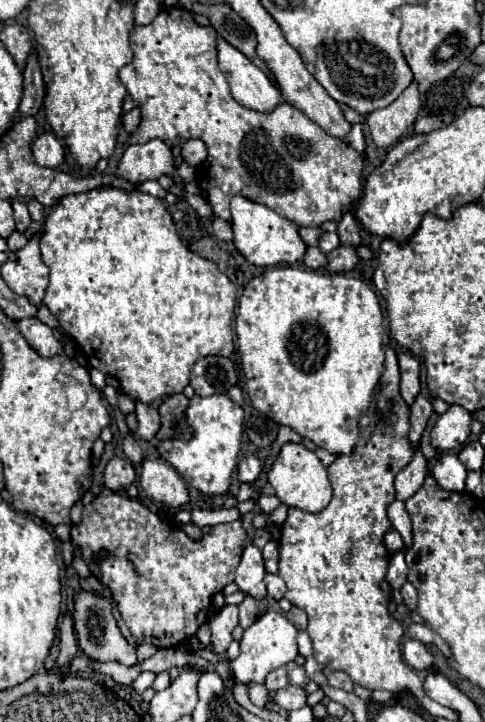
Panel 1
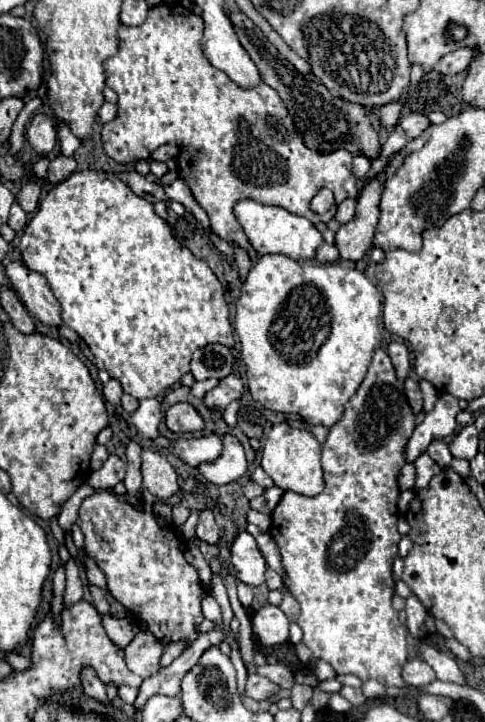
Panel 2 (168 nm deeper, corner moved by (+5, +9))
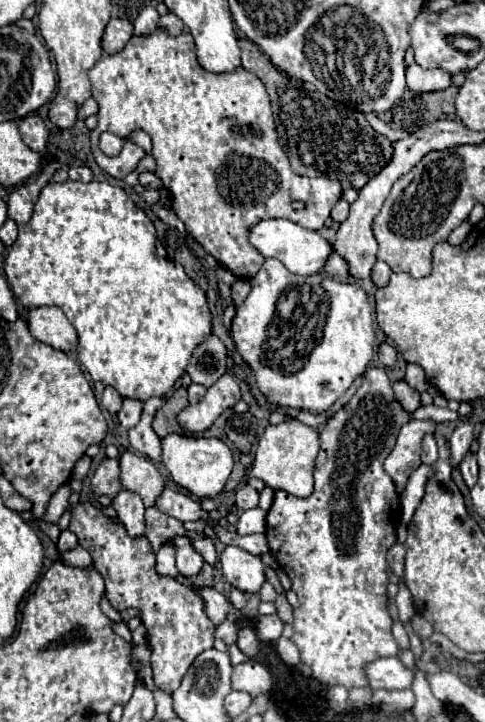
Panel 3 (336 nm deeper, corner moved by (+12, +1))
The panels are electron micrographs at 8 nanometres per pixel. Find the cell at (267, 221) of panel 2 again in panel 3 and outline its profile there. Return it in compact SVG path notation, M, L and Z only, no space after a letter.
M264 219L250 229L248 239L258 253L262 253L264 257L280 259L296 275L318 273L322 269L326 257L332 253L332 247L320 237L320 233L304 229L304 227L300 227L288 219Z

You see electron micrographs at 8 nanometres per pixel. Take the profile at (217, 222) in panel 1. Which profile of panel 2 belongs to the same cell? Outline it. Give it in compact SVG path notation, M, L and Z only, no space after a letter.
M235 247L235 265L237 265L237 271L239 271L241 281L245 281L247 273L249 273L249 269L251 269L251 261L249 261L247 253L245 253L243 249L239 249L239 247Z

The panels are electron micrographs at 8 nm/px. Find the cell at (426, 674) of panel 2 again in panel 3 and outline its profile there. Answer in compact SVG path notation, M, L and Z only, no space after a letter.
M386 657L368 663L366 677L372 689L410 689L416 671L416 667L406 667L398 657Z

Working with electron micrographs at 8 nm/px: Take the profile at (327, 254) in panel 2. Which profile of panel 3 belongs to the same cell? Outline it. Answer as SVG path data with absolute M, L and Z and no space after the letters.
M332 253L332 257L328 257L328 261L324 263L324 271L330 277L342 277L342 279L348 277L348 265L338 253Z

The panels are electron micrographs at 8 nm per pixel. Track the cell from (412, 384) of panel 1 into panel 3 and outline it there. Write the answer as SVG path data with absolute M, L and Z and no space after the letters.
M382 343L380 345L380 349L378 349L378 357L380 357L380 363L384 365L384 367L394 367L396 365L396 357L398 357L398 353L396 353L396 349L390 345L390 343Z

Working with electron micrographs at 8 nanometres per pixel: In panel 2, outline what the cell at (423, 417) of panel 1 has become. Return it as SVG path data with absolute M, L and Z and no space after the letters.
M409 377L405 379L405 395L409 399L409 405L411 405L413 413L419 413L423 409L423 393L421 393L417 381L413 381Z

